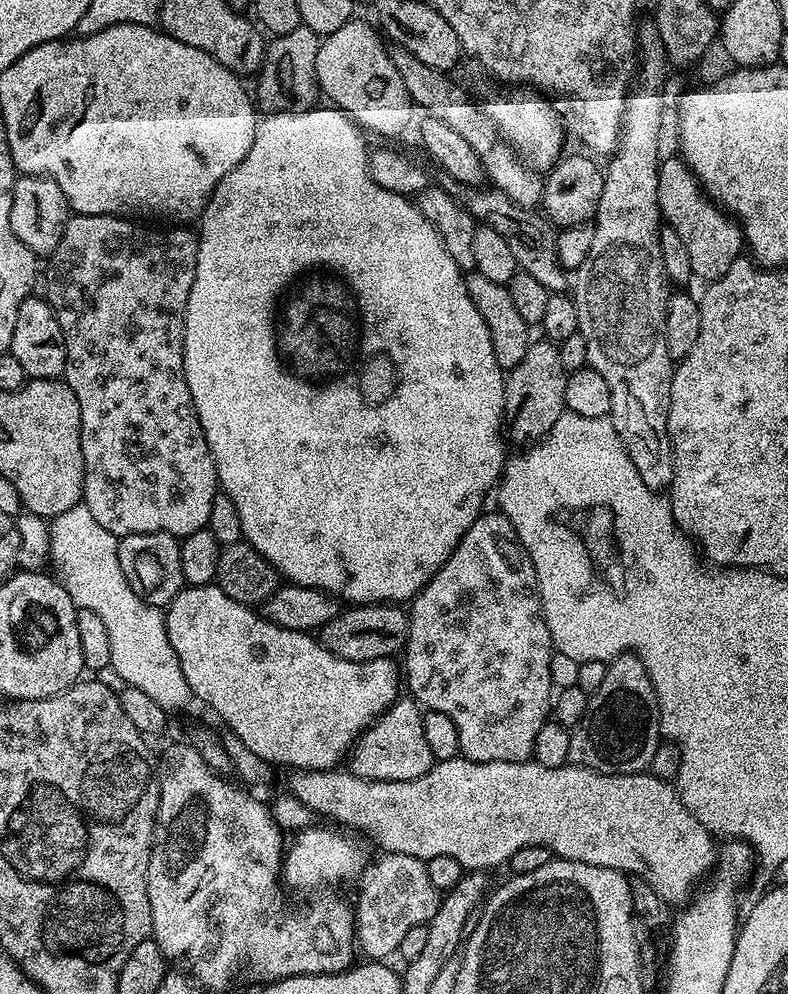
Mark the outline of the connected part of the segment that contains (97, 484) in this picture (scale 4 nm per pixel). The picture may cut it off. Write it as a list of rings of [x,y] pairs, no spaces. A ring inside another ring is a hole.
[[[72,214],[68,217],[68,225],[62,234],[62,242],[58,242],[56,251],[50,257],[52,263],[52,281],[48,284],[46,299],[58,318],[58,326],[64,335],[66,346],[66,362],[64,363],[64,383],[74,390],[74,398],[78,398],[80,411],[80,441],[82,442],[82,458],[84,459],[84,495],[82,503],[88,507],[90,514],[98,521],[102,530],[110,530],[117,538],[130,534],[146,534],[147,532],[165,532],[177,538],[194,534],[194,530],[207,528],[210,518],[210,502],[214,502],[218,491],[216,467],[210,454],[210,446],[206,442],[206,434],[198,422],[198,414],[194,410],[194,402],[190,398],[190,386],[186,386],[184,377],[184,311],[190,298],[190,290],[194,286],[196,259],[200,241],[197,233],[188,226],[172,226],[165,232],[155,232],[152,228],[143,228],[143,223],[133,222],[123,216],[82,216]]]

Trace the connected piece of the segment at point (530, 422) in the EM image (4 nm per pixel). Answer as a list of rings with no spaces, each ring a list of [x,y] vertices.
[[[543,338],[529,343],[526,358],[518,366],[507,369],[504,378],[504,418],[506,432],[519,446],[531,446],[541,440],[566,411],[566,382],[569,372],[562,366],[560,349],[553,341]]]

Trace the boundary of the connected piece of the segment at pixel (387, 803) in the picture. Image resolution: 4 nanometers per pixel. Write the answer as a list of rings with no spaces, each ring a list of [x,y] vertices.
[[[457,758],[452,760],[441,760],[433,764],[432,769],[426,774],[422,774],[422,778],[410,778],[410,782],[390,782],[389,780],[367,780],[361,776],[355,776],[350,770],[329,770],[326,772],[305,772],[303,770],[296,770],[291,773],[292,776],[288,780],[287,791],[293,796],[297,796],[304,804],[307,804],[313,811],[319,812],[319,810],[326,816],[329,816],[329,821],[337,822],[339,825],[345,826],[347,829],[356,830],[352,828],[358,828],[362,832],[366,832],[372,839],[377,840],[381,844],[383,851],[385,853],[393,852],[394,854],[408,854],[418,857],[422,861],[428,861],[430,858],[455,858],[466,870],[493,870],[499,866],[507,865],[508,859],[516,853],[517,850],[522,850],[522,846],[546,846],[550,849],[559,859],[562,860],[573,860],[574,862],[586,862],[590,866],[602,866],[603,868],[609,868],[615,872],[623,872],[629,877],[635,878],[637,880],[645,880],[650,882],[650,886],[654,886],[654,890],[658,890],[660,897],[669,906],[679,906],[687,905],[690,897],[697,891],[698,885],[713,871],[714,865],[718,860],[718,844],[716,848],[717,841],[714,839],[713,833],[709,832],[705,828],[702,822],[698,822],[698,818],[694,814],[690,814],[690,810],[686,810],[686,806],[682,802],[682,798],[676,793],[675,787],[671,783],[668,784],[664,780],[659,780],[656,776],[648,776],[647,771],[643,772],[631,772],[630,774],[606,774],[604,772],[595,772],[589,768],[581,768],[579,766],[565,766],[563,768],[550,769],[548,766],[542,766],[533,762],[532,760],[523,760],[522,762],[474,762],[473,760],[465,760],[463,758]]]

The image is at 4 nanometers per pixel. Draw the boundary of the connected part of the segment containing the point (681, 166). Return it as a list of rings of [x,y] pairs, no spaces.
[[[665,155],[660,161],[658,206],[667,227],[678,230],[690,253],[693,277],[701,276],[704,282],[717,280],[730,270],[730,266],[734,266],[736,260],[741,259],[746,245],[739,223],[701,188],[700,181],[679,155]]]

